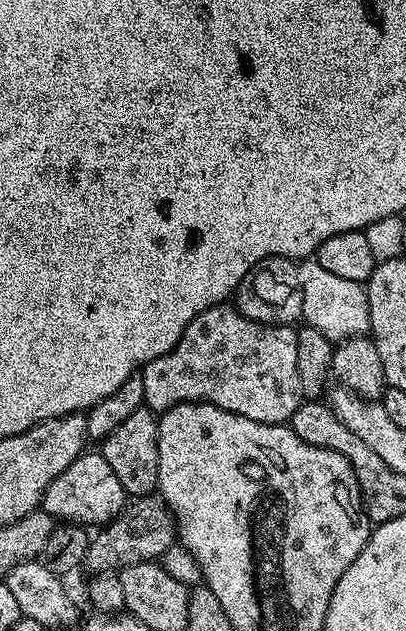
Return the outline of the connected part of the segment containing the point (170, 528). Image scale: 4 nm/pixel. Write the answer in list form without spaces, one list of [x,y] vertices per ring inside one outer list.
[[[158,494],[141,496],[134,501],[135,509],[124,511],[109,524],[104,524],[99,532],[87,541],[87,553],[82,567],[88,568],[88,573],[100,572],[118,573],[120,570],[140,564],[141,562],[156,561],[161,558],[174,544],[177,543],[175,518],[168,510],[163,497]]]

